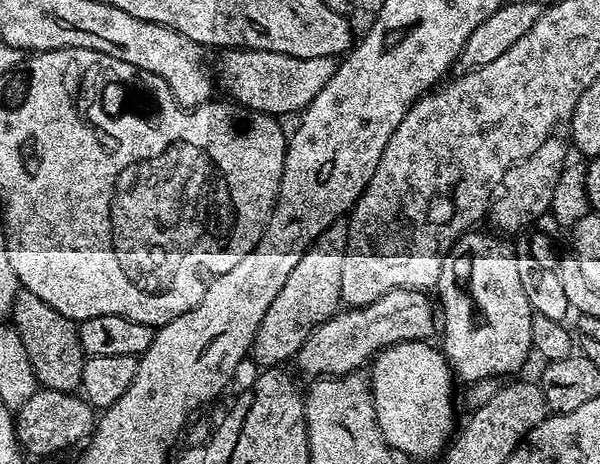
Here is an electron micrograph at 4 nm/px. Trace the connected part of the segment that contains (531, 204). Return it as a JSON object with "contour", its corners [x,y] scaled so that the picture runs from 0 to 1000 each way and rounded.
{"contour":[[[933,293],[912,297],[885,336],[858,349],[843,371],[843,379],[837,379],[833,405],[817,438],[817,470],[820,461],[820,478],[828,487],[822,489],[828,498],[855,509],[853,504],[863,502],[872,487],[885,489],[900,461],[918,455],[918,425],[923,422],[925,399],[930,397],[950,341],[948,308],[942,300],[940,306]]]}

